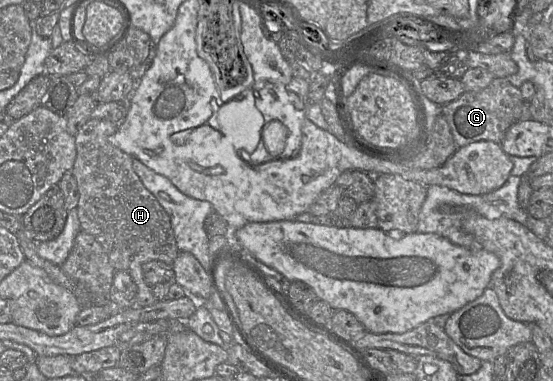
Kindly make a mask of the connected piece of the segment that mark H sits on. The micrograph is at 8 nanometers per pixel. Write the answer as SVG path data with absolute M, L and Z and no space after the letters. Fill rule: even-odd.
M90 118L75 136L76 159L72 172L76 178L80 193L77 205L81 229L92 235L102 246L109 262L115 271L127 272L137 286L136 306L153 305L156 300L150 287L144 280L142 265L145 262L157 260L172 266L179 254L171 220L154 195L149 192L133 169L133 157L115 147L109 142L109 137L115 134L119 123L108 120Z

